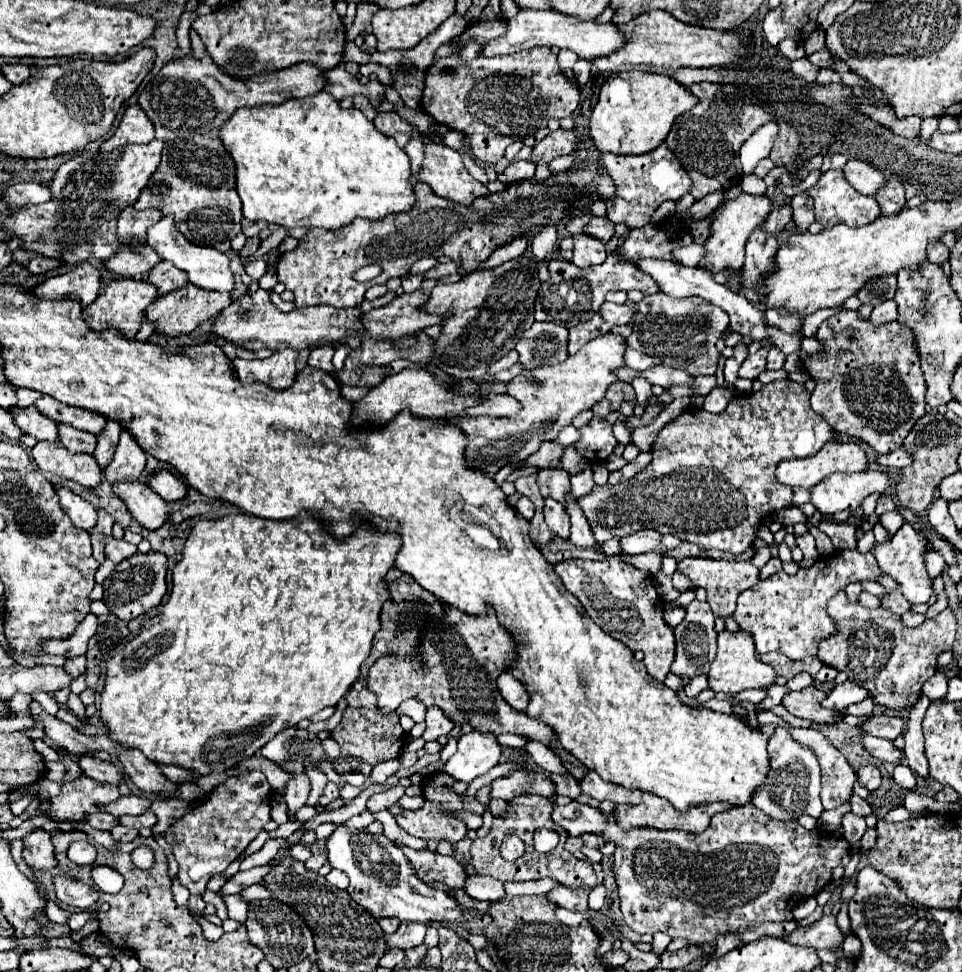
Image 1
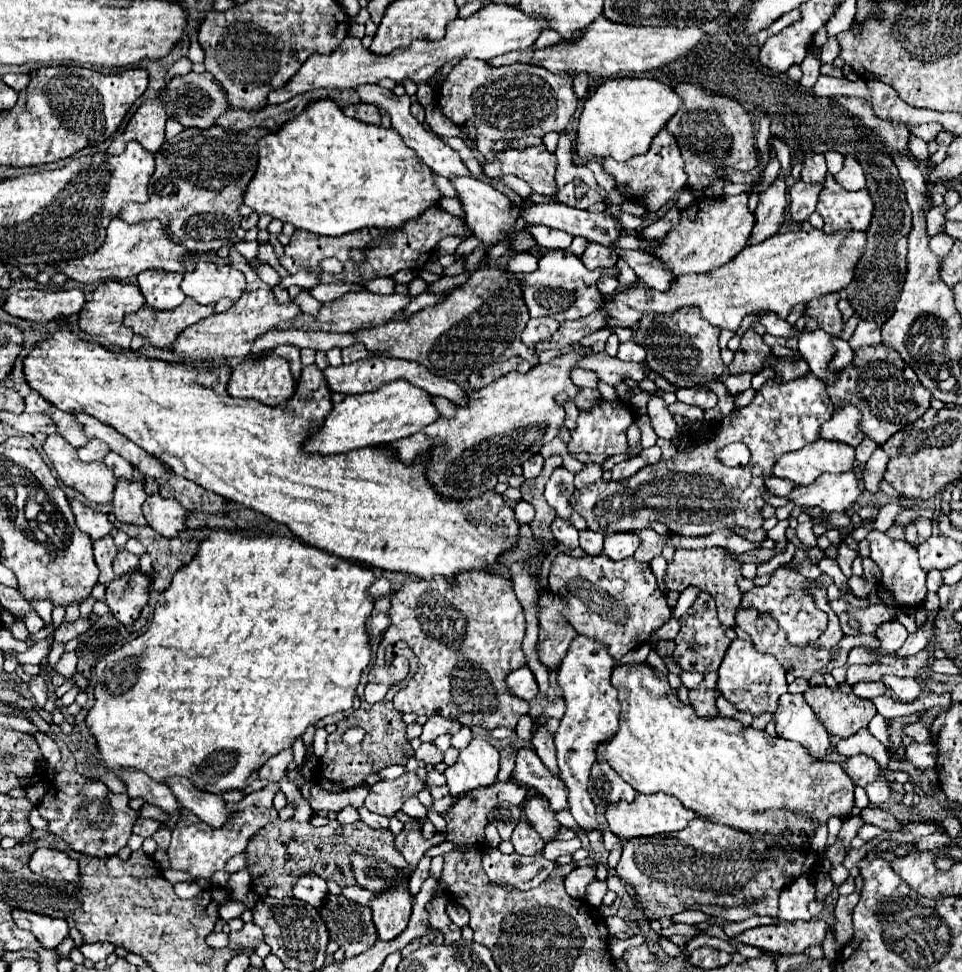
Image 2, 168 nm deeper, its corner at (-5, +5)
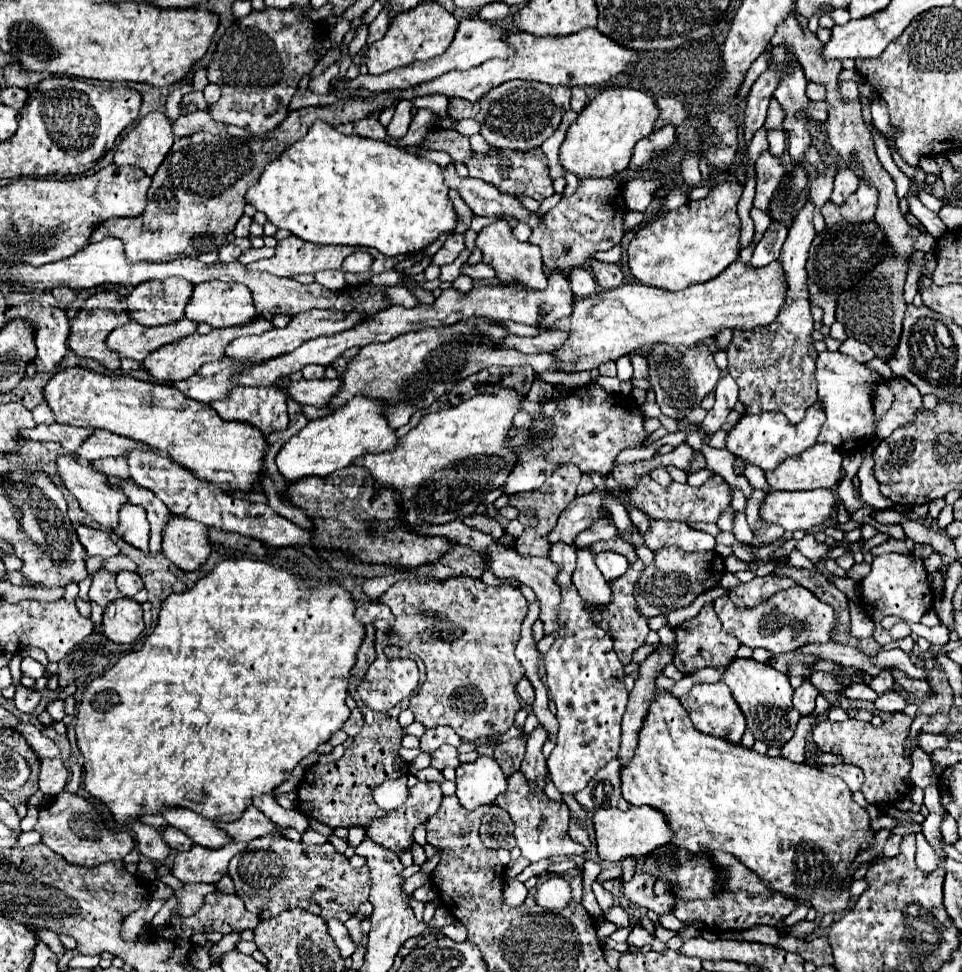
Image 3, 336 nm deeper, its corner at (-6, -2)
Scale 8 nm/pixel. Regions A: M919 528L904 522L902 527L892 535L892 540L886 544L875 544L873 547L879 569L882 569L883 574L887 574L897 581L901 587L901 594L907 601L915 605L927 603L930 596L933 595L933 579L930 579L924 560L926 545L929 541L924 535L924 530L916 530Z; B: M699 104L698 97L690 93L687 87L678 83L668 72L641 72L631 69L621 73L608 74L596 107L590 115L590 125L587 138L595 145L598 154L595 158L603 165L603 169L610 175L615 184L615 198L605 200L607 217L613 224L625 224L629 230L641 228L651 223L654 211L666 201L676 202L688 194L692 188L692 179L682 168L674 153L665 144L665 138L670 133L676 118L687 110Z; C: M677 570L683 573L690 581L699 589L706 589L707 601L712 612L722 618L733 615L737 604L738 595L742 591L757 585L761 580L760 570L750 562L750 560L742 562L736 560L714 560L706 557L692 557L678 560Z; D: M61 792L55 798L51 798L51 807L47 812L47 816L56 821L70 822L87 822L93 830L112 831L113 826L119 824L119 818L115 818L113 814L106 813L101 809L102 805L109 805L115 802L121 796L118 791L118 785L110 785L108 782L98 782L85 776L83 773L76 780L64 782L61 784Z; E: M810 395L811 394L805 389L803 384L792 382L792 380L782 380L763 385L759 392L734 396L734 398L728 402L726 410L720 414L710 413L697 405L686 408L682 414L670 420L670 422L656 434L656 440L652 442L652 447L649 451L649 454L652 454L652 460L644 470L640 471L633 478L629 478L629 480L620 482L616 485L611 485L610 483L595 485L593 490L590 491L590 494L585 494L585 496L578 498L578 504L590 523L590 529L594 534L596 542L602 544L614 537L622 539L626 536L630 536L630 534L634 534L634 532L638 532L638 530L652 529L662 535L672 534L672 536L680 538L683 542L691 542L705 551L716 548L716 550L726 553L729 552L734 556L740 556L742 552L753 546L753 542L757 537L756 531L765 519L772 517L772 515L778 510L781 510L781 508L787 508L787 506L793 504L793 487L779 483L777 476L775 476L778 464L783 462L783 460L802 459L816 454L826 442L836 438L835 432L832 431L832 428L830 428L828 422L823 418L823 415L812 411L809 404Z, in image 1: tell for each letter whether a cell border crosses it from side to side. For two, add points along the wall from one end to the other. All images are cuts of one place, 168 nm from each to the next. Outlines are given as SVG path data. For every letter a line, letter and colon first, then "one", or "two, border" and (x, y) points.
A: one
B: two, border (664, 142), (662, 141), (656, 147), (643, 153), (598, 153)
C: one
D: one
E: one

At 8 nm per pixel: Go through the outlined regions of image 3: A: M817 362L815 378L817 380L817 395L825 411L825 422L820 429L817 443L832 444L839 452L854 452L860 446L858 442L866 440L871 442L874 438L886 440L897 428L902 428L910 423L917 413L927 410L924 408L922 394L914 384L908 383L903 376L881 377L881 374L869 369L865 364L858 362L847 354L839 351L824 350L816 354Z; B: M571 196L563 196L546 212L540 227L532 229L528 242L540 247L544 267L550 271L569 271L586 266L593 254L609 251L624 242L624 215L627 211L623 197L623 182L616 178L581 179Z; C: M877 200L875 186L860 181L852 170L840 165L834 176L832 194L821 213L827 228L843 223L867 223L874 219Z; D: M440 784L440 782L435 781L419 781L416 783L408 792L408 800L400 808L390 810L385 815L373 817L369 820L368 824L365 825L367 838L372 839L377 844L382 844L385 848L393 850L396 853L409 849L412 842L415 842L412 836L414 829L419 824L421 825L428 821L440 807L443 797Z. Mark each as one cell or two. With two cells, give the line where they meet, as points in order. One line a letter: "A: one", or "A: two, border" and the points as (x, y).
A: two, border (882, 378), (869, 386), (874, 420), (874, 437)
B: one
C: two, border (861, 181), (857, 188), (841, 203), (829, 201)
D: one

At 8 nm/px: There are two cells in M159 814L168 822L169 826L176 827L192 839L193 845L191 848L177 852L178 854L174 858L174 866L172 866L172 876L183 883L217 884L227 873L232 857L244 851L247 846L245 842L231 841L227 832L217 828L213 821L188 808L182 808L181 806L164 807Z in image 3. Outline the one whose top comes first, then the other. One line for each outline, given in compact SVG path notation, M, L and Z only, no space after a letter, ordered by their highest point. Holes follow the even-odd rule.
M181 806L164 807L159 814L168 822L169 826L176 827L191 838L193 844L216 849L231 841L227 832L217 828L213 821L188 808L182 808Z
M228 841L220 848L206 848L204 845L193 844L191 848L177 852L172 866L172 876L183 883L210 883L215 885L227 873L233 856L244 851L247 843Z

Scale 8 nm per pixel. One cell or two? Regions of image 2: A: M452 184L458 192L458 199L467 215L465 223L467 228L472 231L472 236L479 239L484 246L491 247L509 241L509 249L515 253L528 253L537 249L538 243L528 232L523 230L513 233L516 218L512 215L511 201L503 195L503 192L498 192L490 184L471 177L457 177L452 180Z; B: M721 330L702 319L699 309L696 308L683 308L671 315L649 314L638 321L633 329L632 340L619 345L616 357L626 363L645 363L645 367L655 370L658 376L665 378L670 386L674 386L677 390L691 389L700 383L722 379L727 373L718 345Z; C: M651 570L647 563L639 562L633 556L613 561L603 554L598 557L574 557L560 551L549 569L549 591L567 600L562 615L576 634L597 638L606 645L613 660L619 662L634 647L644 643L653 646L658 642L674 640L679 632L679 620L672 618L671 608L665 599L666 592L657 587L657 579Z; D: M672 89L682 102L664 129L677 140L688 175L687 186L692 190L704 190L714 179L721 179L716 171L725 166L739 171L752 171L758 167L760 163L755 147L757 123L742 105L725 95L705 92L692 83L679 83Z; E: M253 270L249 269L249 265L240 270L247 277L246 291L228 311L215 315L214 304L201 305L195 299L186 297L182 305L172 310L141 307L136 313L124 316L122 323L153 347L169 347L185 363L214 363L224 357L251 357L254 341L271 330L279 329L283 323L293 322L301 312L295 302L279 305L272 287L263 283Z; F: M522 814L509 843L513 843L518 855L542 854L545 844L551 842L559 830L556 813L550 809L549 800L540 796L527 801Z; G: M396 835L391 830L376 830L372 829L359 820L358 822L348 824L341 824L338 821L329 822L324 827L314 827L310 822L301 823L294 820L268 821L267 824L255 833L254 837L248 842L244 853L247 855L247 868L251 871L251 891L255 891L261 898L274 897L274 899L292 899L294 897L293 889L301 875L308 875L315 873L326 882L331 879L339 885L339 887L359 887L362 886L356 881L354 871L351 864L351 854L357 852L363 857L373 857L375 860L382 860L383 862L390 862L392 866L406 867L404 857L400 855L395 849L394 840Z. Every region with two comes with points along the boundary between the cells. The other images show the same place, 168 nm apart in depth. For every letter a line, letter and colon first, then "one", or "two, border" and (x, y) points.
A: one
B: two, border (631, 340), (634, 340), (644, 349), (645, 362)
C: two, border (671, 618), (650, 635), (648, 642)
D: one
E: two, border (213, 314), (211, 313), (184, 328), (174, 338), (170, 347)
F: two, border (523, 815), (534, 828), (547, 842)
G: one

